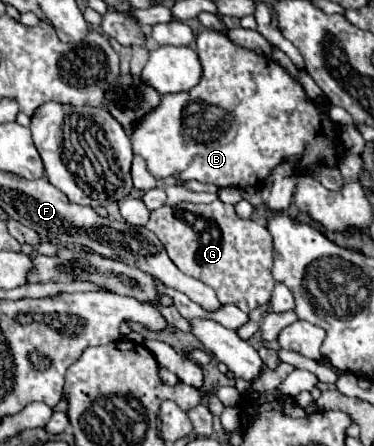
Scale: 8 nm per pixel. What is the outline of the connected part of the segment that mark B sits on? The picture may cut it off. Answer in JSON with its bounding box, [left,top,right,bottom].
[132,29,342,187]

